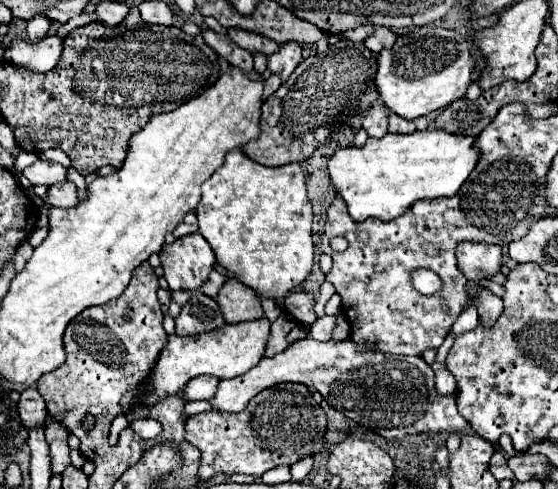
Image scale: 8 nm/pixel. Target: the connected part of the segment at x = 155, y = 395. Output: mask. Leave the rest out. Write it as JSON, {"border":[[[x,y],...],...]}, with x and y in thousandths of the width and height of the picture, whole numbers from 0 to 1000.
{"border":[[[477,648],[448,661],[423,661],[423,665],[401,665],[394,673],[384,673],[376,681],[358,681],[358,685],[337,685],[337,689],[319,689],[319,685],[301,685],[297,710],[287,718],[276,755],[269,759],[262,787],[244,791],[215,816],[219,840],[237,840],[244,828],[272,832],[287,816],[301,808],[315,808],[319,796],[355,767],[384,767],[391,775],[416,775],[444,755],[452,755],[470,730],[473,730],[473,710],[477,693],[484,681],[484,656]]]}

